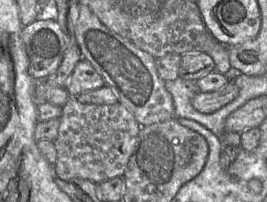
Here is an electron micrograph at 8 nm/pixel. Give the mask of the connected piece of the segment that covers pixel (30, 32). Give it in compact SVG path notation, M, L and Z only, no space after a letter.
M37 18L23 27L22 38L30 60L29 74L36 80L54 74L67 47L58 21Z

